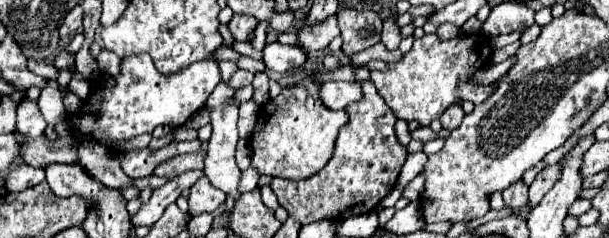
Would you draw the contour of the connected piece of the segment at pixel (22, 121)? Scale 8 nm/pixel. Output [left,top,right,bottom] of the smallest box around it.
[16,96,46,138]

